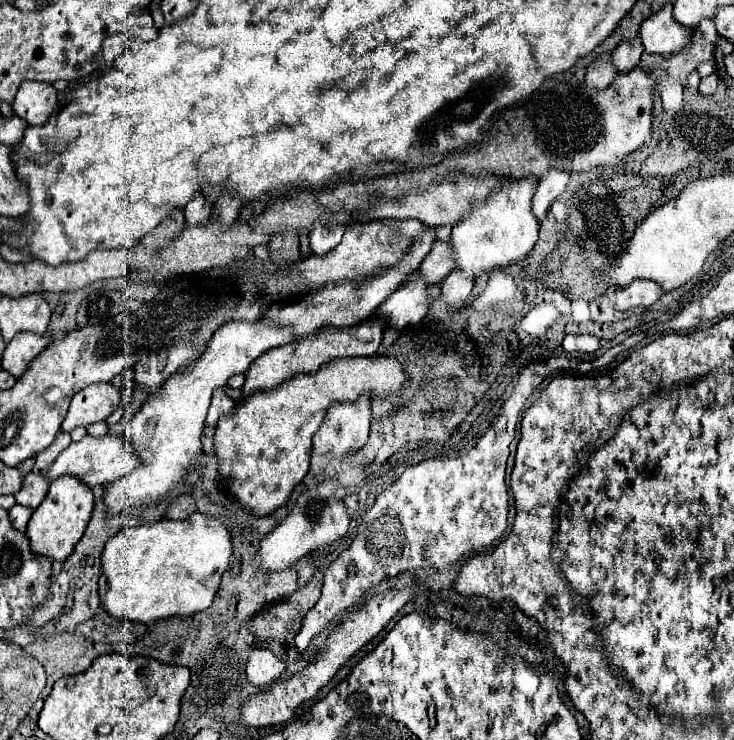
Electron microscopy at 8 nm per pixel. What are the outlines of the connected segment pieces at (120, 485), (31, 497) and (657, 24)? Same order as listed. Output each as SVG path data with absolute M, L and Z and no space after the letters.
M226 323L214 333L214 341L208 343L206 351L202 353L200 361L192 367L184 369L180 375L168 379L162 385L162 393L150 397L142 409L134 415L128 427L128 441L134 451L142 457L142 465L122 479L106 485L104 505L108 507L110 515L116 515L128 507L148 505L160 497L164 497L186 473L188 463L200 449L200 435L204 429L204 419L210 407L212 391L224 387L232 375L244 375L258 359L258 355L266 353L268 349L286 345L294 339L294 331L290 327L278 327L278 323Z
M28 473L24 477L24 483L22 483L22 489L16 493L16 501L20 505L26 505L26 507L32 507L36 509L42 499L46 497L46 491L48 491L48 479L42 477L42 475L36 475L36 473Z
M666 3L662 11L642 23L640 37L646 53L672 57L692 43L692 29L682 27L672 17L672 3Z

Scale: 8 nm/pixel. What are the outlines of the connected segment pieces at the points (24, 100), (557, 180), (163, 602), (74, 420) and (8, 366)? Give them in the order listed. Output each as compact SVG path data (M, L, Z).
M24 81L16 93L12 109L28 125L42 125L60 109L58 93L50 83Z
M550 169L540 181L538 181L538 189L534 193L532 199L532 207L534 207L534 215L538 217L538 221L544 219L546 211L550 209L550 205L554 203L554 199L566 189L570 179L568 171L554 171Z
M192 513L184 521L162 519L152 525L140 525L122 529L116 533L102 551L102 575L106 577L106 589L100 593L102 607L116 619L128 619L140 625L152 625L166 617L190 617L210 607L222 573L228 569L232 555L232 543L228 529L214 517L204 513Z
M94 383L78 391L70 403L68 415L62 423L62 431L72 431L74 427L104 421L112 411L120 407L120 393L114 383Z
M18 333L14 335L14 339L6 345L6 351L4 351L4 361L2 361L2 369L6 369L10 375L14 377L20 377L28 363L44 349L48 347L52 339L46 337L46 335L34 335L34 333Z

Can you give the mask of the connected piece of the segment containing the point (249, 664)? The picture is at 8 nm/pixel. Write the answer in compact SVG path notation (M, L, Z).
M254 649L246 661L246 677L252 685L262 687L282 677L286 671L286 663L276 657L270 649Z

